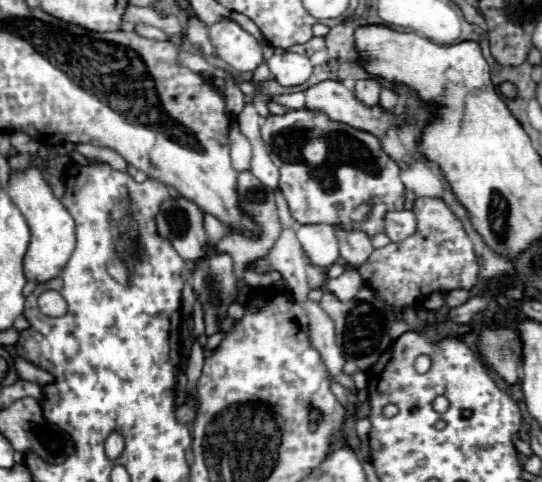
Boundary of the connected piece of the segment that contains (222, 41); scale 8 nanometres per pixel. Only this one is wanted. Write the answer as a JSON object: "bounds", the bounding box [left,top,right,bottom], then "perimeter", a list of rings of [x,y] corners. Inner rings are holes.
{"bounds":[209,20,263,72],"perimeter":[[[221,20],[209,28],[209,40],[215,54],[239,72],[253,72],[263,62],[259,42],[233,20]]]}

